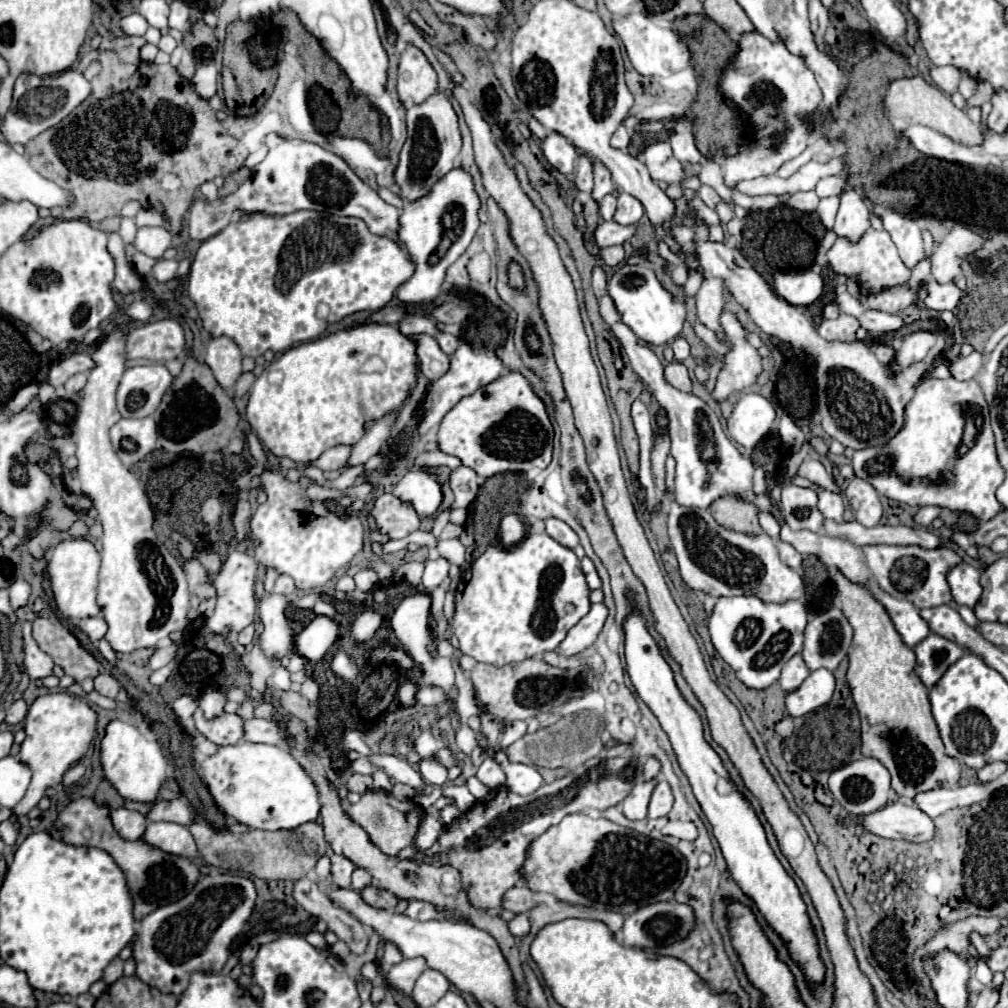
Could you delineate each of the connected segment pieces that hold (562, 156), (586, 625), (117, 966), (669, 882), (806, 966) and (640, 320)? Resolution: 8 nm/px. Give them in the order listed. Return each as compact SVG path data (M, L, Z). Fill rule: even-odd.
M549 131L547 137L541 141L541 149L543 149L547 161L555 169L559 169L565 175L573 175L577 149L575 149L575 145L569 145L569 141L565 137L561 137L561 133Z
M605 603L591 605L591 611L567 633L565 641L559 645L559 651L563 655L575 655L583 649L587 649L601 633L605 621L607 621L609 609Z
M117 957L117 959L113 959L113 961L107 965L107 969L105 969L105 973L103 973L103 981L105 981L107 985L111 985L111 983L117 981L121 975L123 975L123 961Z
M571 813L561 823L549 827L541 837L535 837L527 849L525 861L521 865L521 883L537 893L551 893L561 901L571 905L593 907L601 911L617 911L631 915L645 905L659 901L671 901L673 891L681 883L687 871L683 855L663 841L649 839L633 829L619 827L603 817L595 819L585 813Z
M633 613L625 621L625 657L627 657L627 671L629 677L641 695L641 699L649 705L649 709L657 715L661 727L669 735L669 741L673 745L673 751L677 755L677 761L687 775L693 793L707 815L713 835L719 841L719 847L723 851L723 857L727 861L727 867L733 875L733 879L739 883L745 895L749 895L767 923L787 941L791 957L799 963L803 973L813 985L819 985L823 981L825 967L819 959L817 941L813 937L813 929L805 911L805 903L799 895L799 889L795 881L785 873L783 865L771 851L765 831L751 807L751 803L733 787L727 769L723 767L719 755L711 749L711 745L703 739L703 725L699 715L687 705L687 701L677 691L677 685L673 681L673 673L667 665L667 661L661 657L659 647L655 645L653 637L649 635L645 621L641 615Z
M623 265L609 279L609 295L615 301L615 307L621 313L623 323L629 325L641 341L649 345L667 345L679 337L687 309L681 301L673 297L671 291L667 291L659 283L653 269L645 265Z

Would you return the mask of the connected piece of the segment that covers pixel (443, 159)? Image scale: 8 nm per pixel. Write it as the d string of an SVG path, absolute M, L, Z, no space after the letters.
M439 89L437 93L433 93L433 97L425 99L421 105L409 107L407 141L403 145L399 165L395 169L395 179L403 191L403 197L407 201L423 197L433 183L437 183L447 171L455 167L459 151L461 151L461 133L457 113L451 105L451 91Z

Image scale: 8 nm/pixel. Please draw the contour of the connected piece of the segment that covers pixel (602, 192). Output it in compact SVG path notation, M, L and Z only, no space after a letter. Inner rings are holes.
M599 161L593 163L593 175L595 175L593 199L601 201L607 193L611 193L615 189L615 185L613 185L613 179L609 177L609 169L605 169L605 165L601 165Z

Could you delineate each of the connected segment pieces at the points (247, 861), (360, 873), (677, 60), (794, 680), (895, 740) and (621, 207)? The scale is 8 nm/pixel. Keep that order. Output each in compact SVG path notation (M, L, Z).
M309 821L305 825L299 825L297 829L291 831L261 831L255 829L251 833L245 835L235 835L235 833L227 833L221 829L215 829L209 823L193 823L189 825L189 831L193 833L201 857L217 867L223 869L231 869L231 871L247 871L255 877L273 881L273 879L289 879L289 881L297 881L299 877L307 875L317 861L327 855L329 851L329 843L325 841L325 833L323 827L317 821Z
M355 869L353 871L353 885L351 887L355 891L361 891L361 889L365 889L369 885L371 885L371 875L365 869Z
M641 13L613 17L613 29L623 41L631 65L645 77L655 77L655 75L663 75L663 71L669 73L669 71L679 71L683 67L691 67L691 55L687 51L685 39L681 39L675 29L657 27Z
M795 655L783 667L781 677L779 677L779 685L785 693L793 693L793 689L797 689L797 685L801 685L801 681L805 681L805 677L809 677L809 669L805 667L801 655Z
M833 573L833 581L835 581L835 585L837 585L837 589L839 589L839 595L841 595L841 603L843 603L843 613L845 613L845 617L849 619L849 625L853 627L853 643L851 643L851 651L849 651L849 669L847 669L847 683L849 683L849 689L851 689L851 695L853 695L853 701L855 701L855 707L857 707L857 711L859 711L859 719L861 719L861 753L865 755L865 757L873 757L873 759L877 759L879 763L883 763L887 769L889 769L889 773L891 773L891 787L897 791L897 795L901 795L901 797L913 797L915 793L919 793L919 791L927 791L927 789L933 789L933 787L953 787L953 785L957 785L957 781L959 781L959 771L961 771L961 765L959 765L959 761L955 759L955 757L949 757L947 753L945 753L945 747L943 747L943 741L941 741L941 735L937 733L937 725L935 725L935 721L933 721L933 715L931 715L931 705L929 705L929 689L921 683L921 679L915 675L915 653L913 653L913 649L909 649L903 641L901 641L901 635L897 633L897 629L895 629L895 625L893 625L893 621L891 621L891 617L889 617L889 613L887 613L887 609L873 597L873 593L869 593L869 587L867 585L857 585L857 583L853 583L853 581L849 581L843 573Z
M619 193L617 199L617 211L615 211L615 221L621 225L633 225L639 223L643 217L643 205L629 193Z

